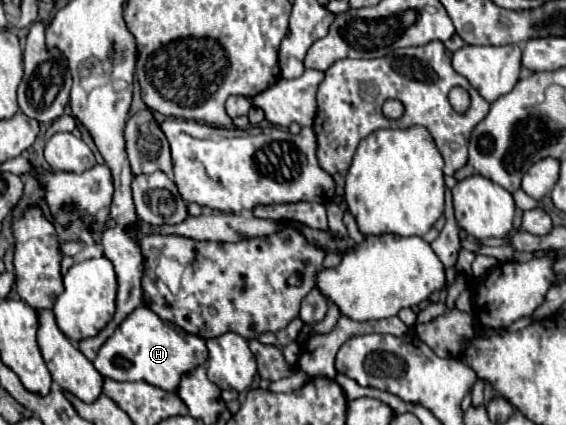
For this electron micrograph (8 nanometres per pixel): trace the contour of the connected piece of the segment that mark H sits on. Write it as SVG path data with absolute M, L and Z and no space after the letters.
M140 306L104 342L94 360L94 368L106 378L142 380L166 392L174 392L178 388L180 376L204 362L206 362L204 338L188 334L182 328L160 320L150 308Z

